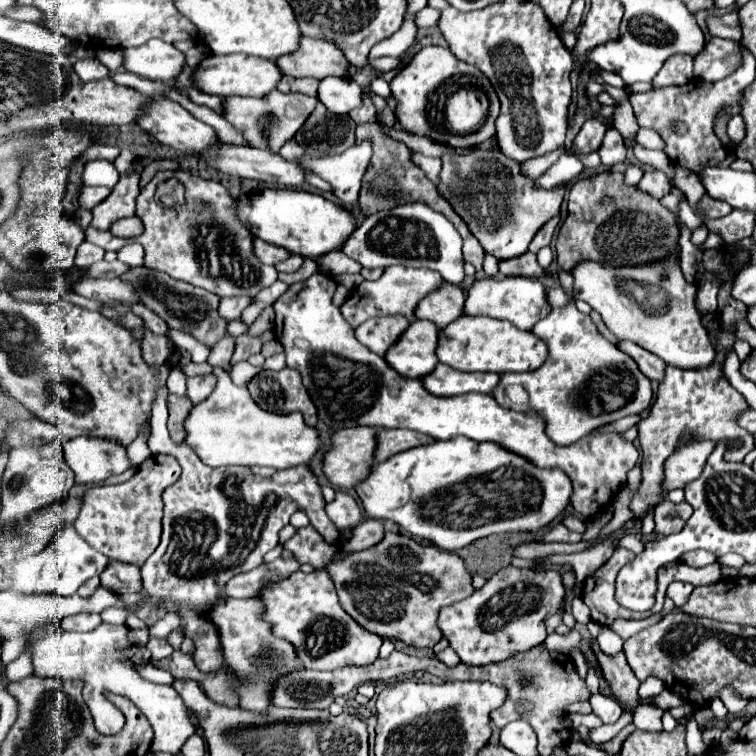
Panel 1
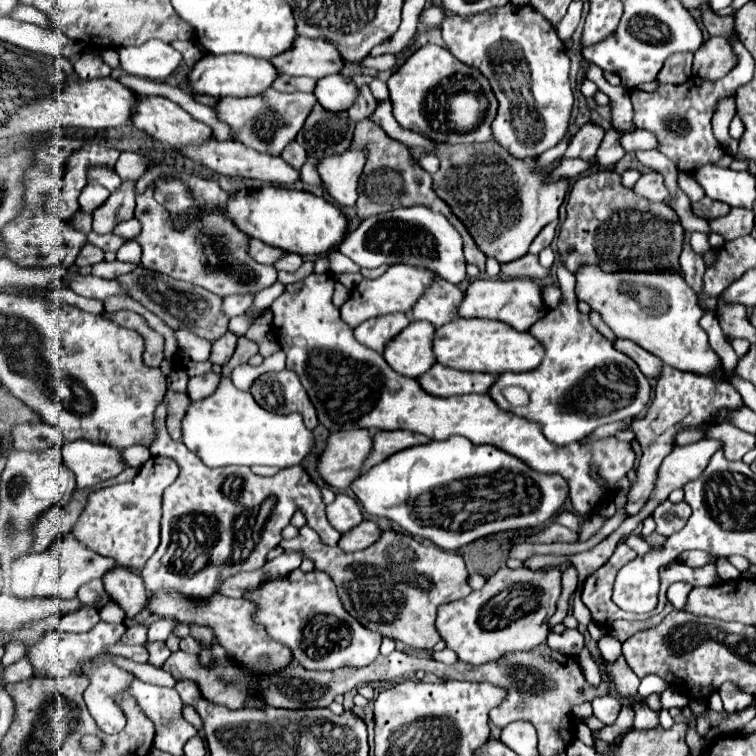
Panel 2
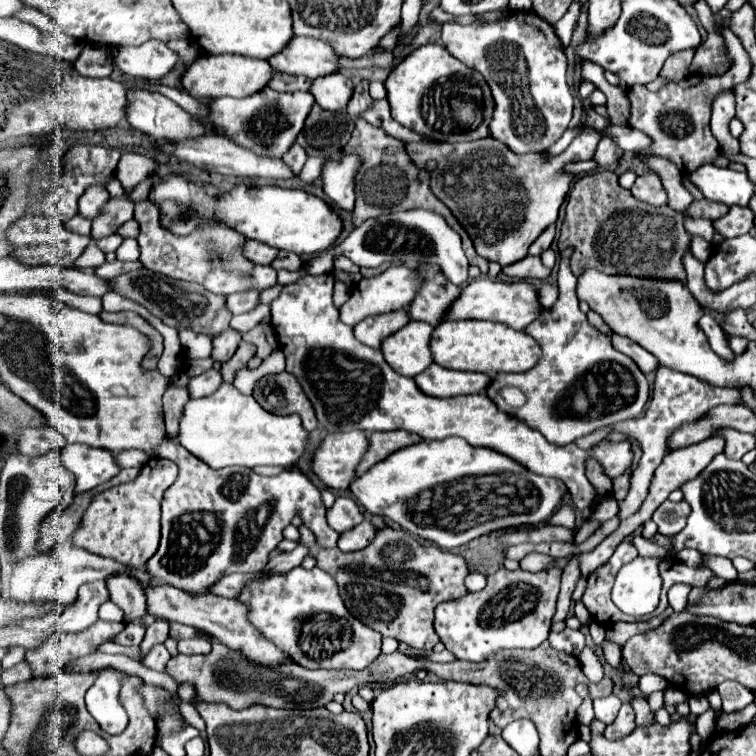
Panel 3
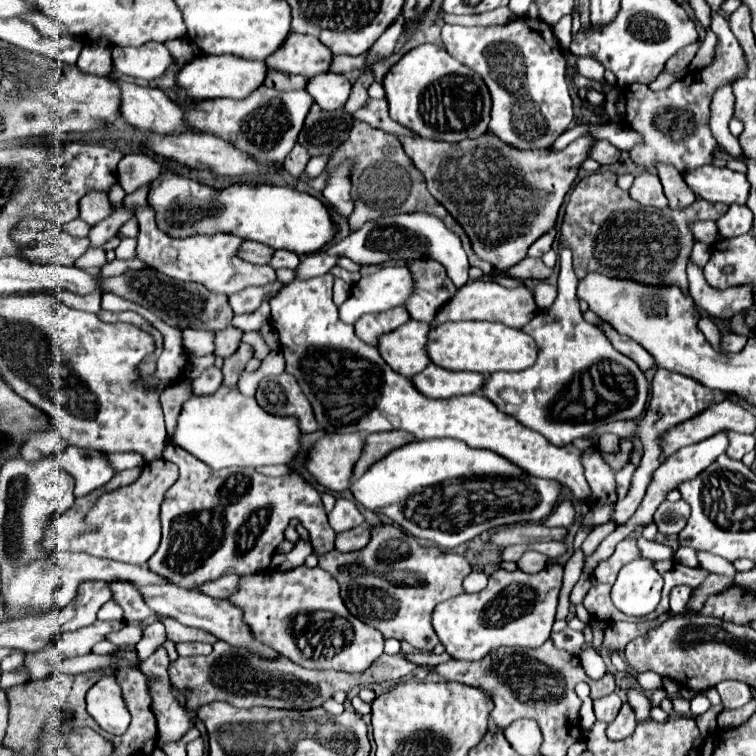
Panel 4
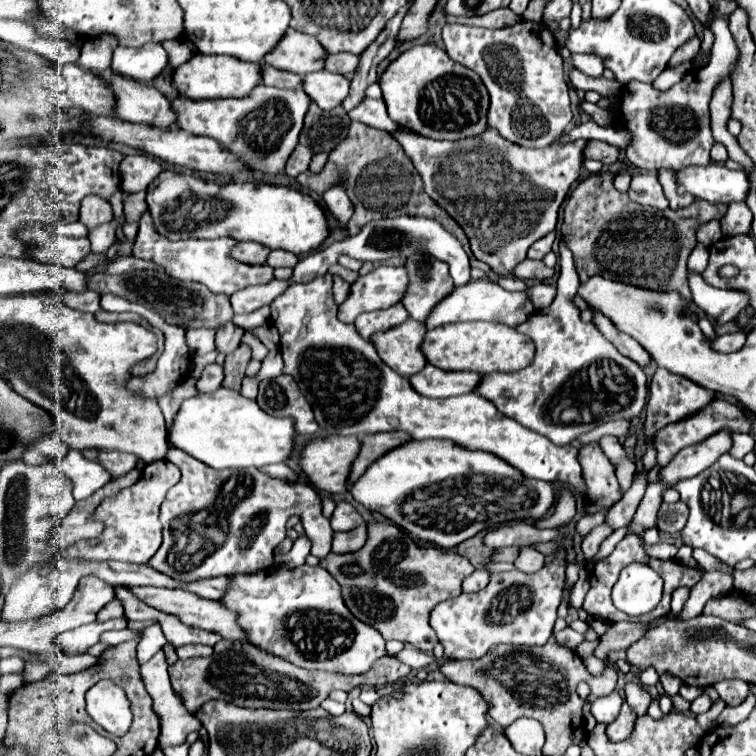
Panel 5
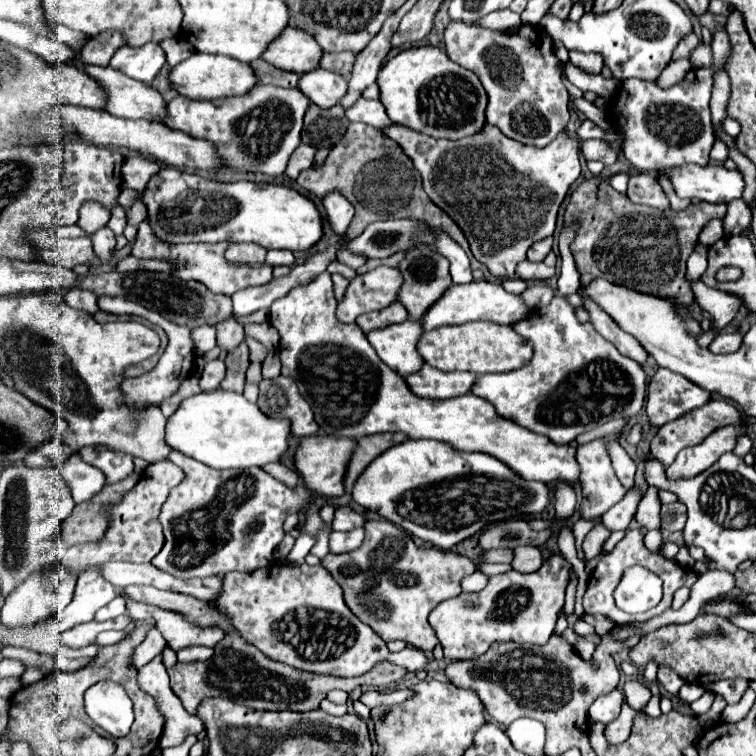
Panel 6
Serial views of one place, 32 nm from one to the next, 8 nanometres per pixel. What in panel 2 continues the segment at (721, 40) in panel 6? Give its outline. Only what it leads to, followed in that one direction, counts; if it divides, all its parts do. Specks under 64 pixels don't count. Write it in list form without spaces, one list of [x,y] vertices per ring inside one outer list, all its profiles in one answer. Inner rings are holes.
[[[730,36],[728,42],[732,44],[732,52],[738,64],[736,68],[732,68],[732,72],[728,72],[728,76],[720,80],[700,80],[692,76],[682,84],[664,84],[656,92],[644,92],[638,88],[630,90],[630,100],[634,106],[634,126],[652,132],[658,138],[656,150],[668,156],[684,172],[696,172],[700,166],[716,164],[724,156],[724,150],[710,128],[714,106],[720,98],[734,96],[738,86],[752,80],[754,60],[750,52],[736,36]]]

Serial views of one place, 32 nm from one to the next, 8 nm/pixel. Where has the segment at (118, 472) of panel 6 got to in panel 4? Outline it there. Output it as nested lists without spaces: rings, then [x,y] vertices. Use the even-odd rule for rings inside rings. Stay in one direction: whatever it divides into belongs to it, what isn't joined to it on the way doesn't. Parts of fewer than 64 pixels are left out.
[[[108,454],[106,458],[110,458],[108,460],[108,464],[112,464],[112,468],[116,470],[116,472],[122,472],[122,470],[128,470],[128,468],[134,468],[134,466],[140,466],[140,458],[122,458],[122,454]]]

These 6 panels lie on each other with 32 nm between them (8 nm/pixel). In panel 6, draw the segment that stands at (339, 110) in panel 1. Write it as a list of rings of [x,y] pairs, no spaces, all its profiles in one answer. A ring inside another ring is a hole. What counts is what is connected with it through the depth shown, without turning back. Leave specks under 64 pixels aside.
[[[316,68],[316,72],[306,72],[298,80],[300,92],[308,96],[308,100],[320,108],[332,108],[346,94],[348,82],[344,76],[328,72],[324,68]]]

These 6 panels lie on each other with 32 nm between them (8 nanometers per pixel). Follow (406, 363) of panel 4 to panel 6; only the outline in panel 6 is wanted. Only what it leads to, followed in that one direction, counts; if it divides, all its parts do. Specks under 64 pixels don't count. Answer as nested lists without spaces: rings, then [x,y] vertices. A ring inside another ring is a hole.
[[[408,318],[404,324],[390,324],[388,328],[368,332],[366,338],[384,364],[388,364],[400,376],[408,376],[418,372],[424,364],[416,350],[416,342],[422,332],[420,322]]]

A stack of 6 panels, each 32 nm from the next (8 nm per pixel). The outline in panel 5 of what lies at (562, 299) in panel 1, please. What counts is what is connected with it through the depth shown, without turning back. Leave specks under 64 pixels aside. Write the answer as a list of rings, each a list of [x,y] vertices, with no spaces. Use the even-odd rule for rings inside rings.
[[[536,284],[536,286],[528,288],[528,300],[532,300],[536,310],[546,308],[552,302],[554,294],[556,294],[556,288],[550,284]]]

